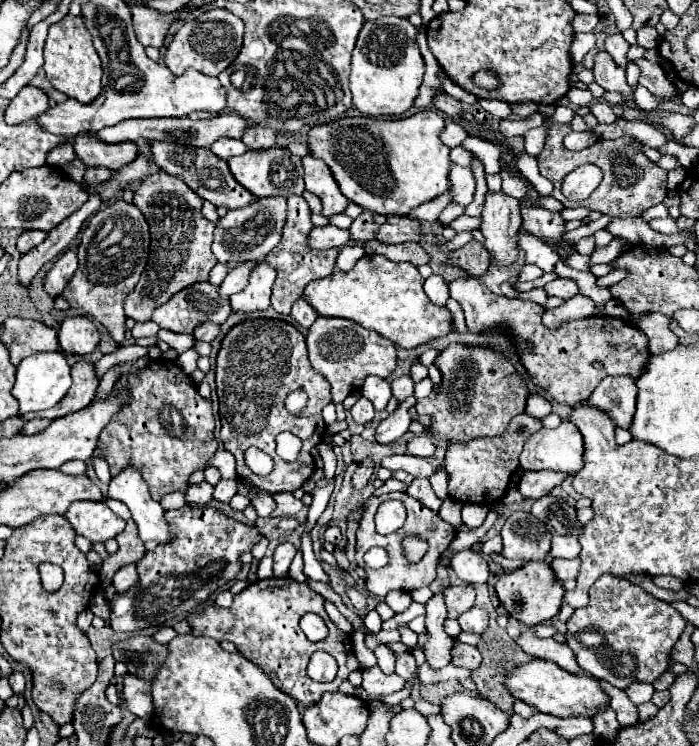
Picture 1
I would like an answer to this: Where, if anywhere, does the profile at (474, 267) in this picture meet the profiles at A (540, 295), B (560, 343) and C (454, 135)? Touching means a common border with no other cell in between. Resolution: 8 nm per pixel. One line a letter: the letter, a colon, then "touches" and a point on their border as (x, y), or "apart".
A: apart
B: touches (473, 276)
C: apart

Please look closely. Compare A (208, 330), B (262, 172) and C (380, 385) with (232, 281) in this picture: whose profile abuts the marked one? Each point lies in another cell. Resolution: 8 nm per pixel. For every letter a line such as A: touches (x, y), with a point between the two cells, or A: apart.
A: apart
B: apart
C: apart

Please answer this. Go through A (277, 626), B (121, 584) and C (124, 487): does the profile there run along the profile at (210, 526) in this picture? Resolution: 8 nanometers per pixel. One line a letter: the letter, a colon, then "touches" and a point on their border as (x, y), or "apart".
A: touches (197, 608)
B: touches (133, 587)
C: touches (168, 529)

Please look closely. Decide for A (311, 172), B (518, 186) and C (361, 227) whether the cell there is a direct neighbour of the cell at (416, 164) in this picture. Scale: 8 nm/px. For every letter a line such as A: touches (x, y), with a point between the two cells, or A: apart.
A: touches (332, 175)
B: apart
C: touches (377, 213)

